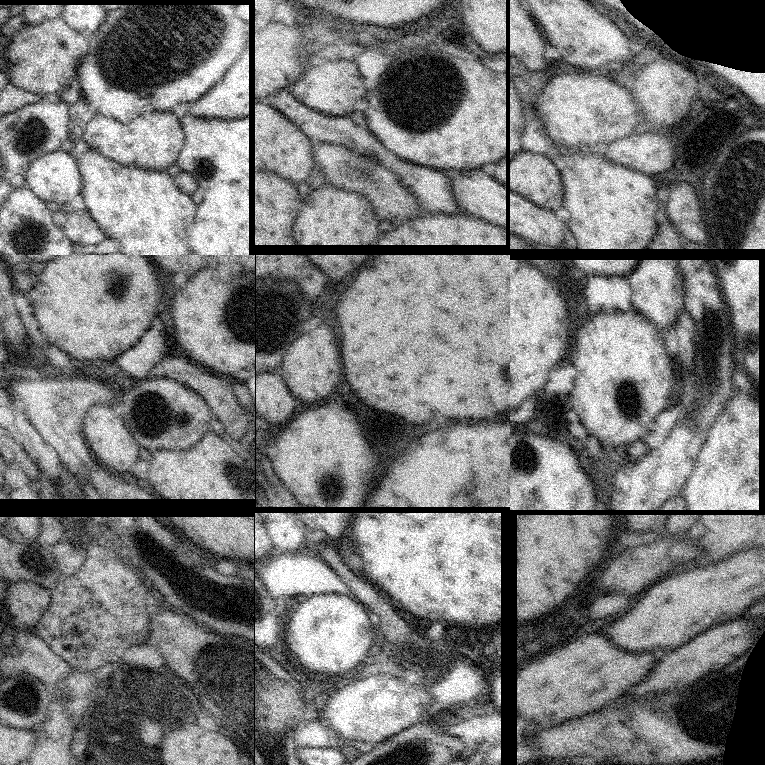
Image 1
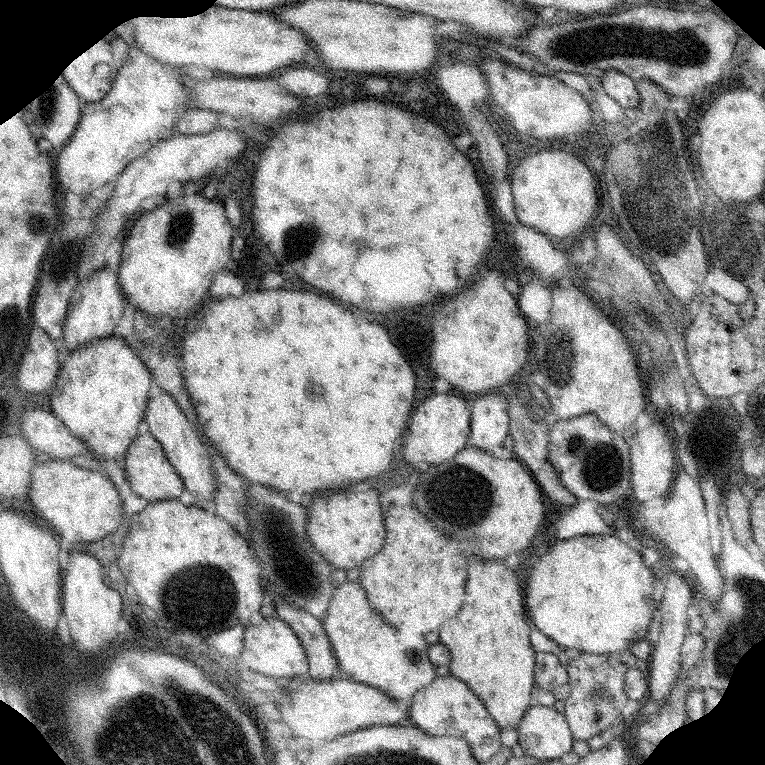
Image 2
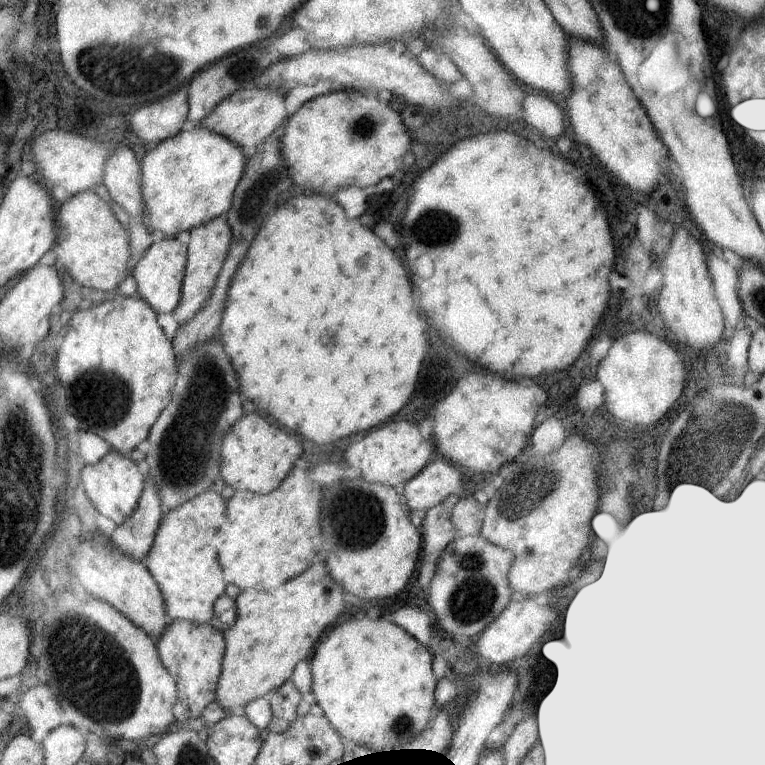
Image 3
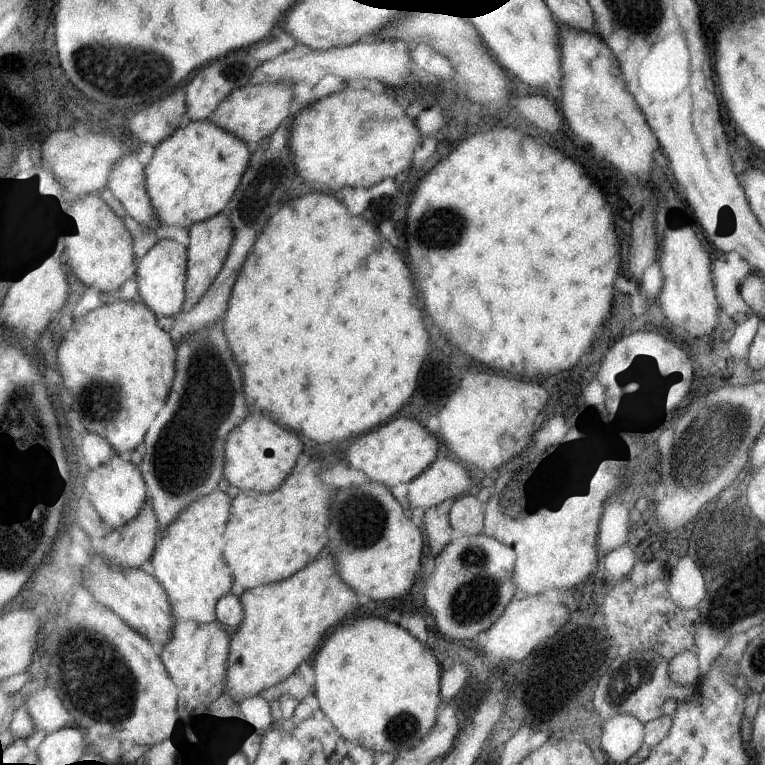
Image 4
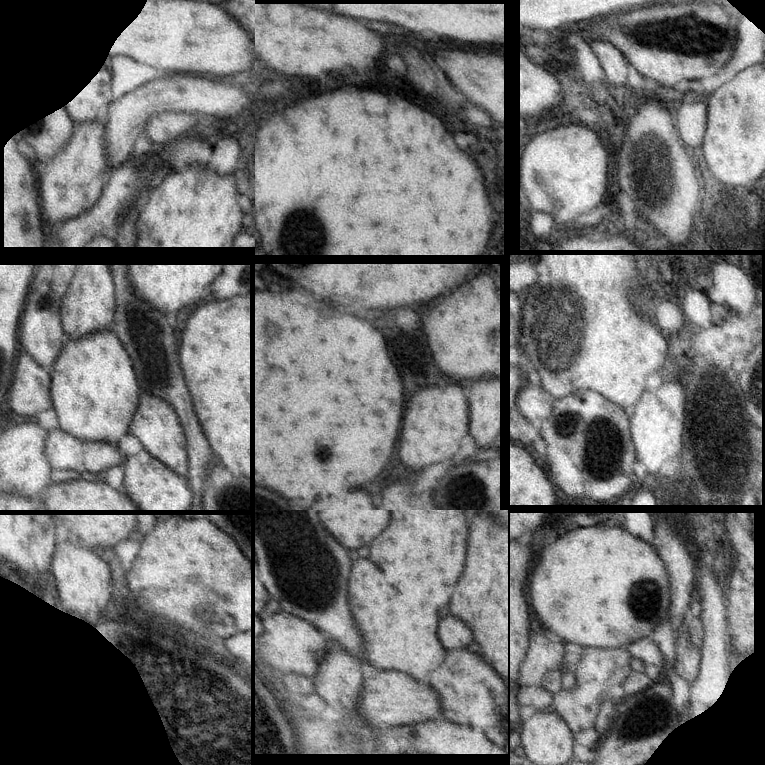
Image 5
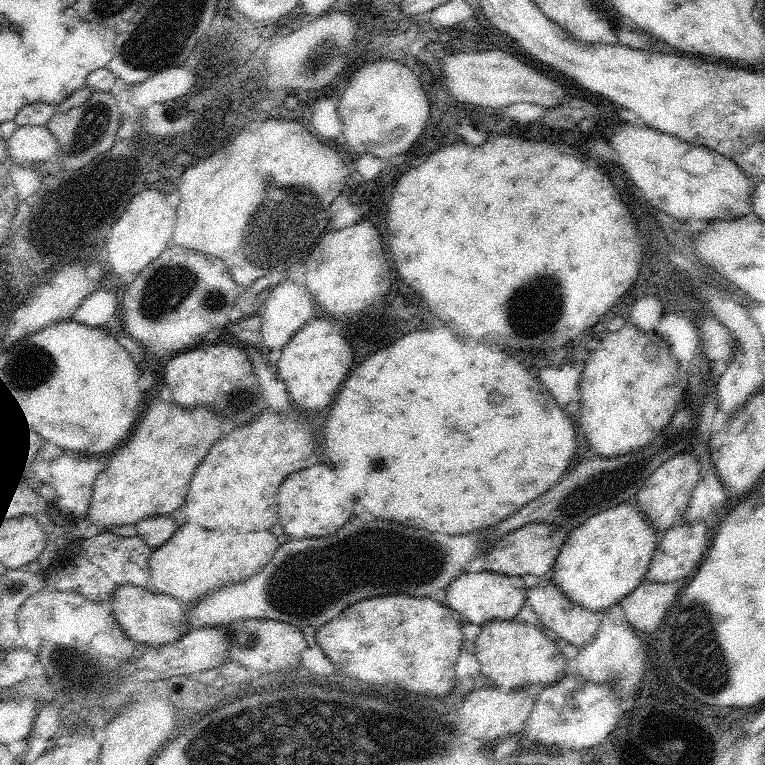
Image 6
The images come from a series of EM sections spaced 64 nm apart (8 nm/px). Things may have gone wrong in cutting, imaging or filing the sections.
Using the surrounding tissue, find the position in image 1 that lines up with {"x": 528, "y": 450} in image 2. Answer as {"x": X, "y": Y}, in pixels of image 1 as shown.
{"x": 223, "y": 391}

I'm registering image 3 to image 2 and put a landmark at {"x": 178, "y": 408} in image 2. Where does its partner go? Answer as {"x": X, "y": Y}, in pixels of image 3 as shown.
{"x": 224, "y": 250}

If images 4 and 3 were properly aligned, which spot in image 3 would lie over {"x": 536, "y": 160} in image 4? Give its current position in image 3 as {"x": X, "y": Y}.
{"x": 536, "y": 160}

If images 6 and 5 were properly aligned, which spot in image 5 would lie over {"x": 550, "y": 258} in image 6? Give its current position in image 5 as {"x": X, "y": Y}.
{"x": 328, "y": 182}

